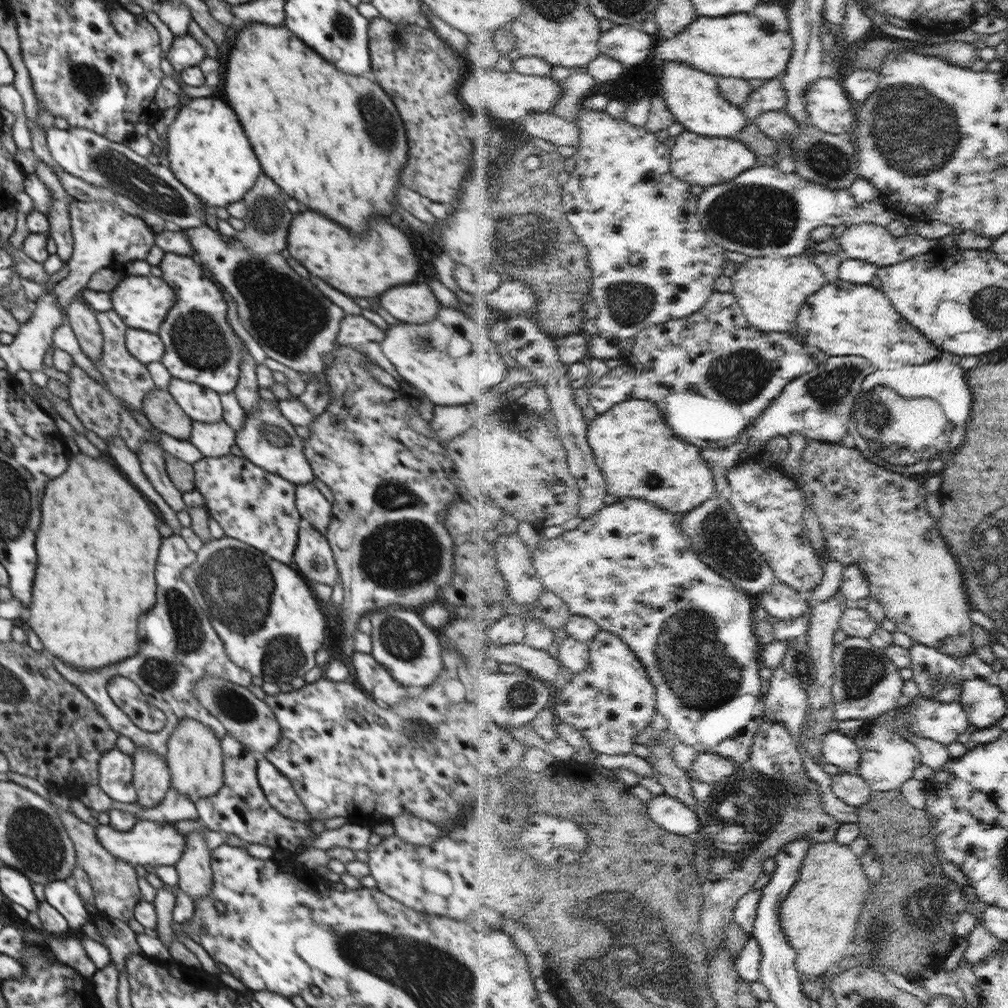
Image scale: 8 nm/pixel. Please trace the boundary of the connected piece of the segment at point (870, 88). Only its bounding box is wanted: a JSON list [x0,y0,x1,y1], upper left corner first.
[842,69,883,109]

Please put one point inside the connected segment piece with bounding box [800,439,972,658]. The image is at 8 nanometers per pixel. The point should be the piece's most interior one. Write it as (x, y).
(872, 517)

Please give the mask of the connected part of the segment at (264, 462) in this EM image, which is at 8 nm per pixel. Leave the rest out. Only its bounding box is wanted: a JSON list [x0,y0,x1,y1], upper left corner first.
[236,398,315,484]

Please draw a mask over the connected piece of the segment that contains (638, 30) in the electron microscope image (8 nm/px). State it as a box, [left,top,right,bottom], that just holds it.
[602,24,658,66]

